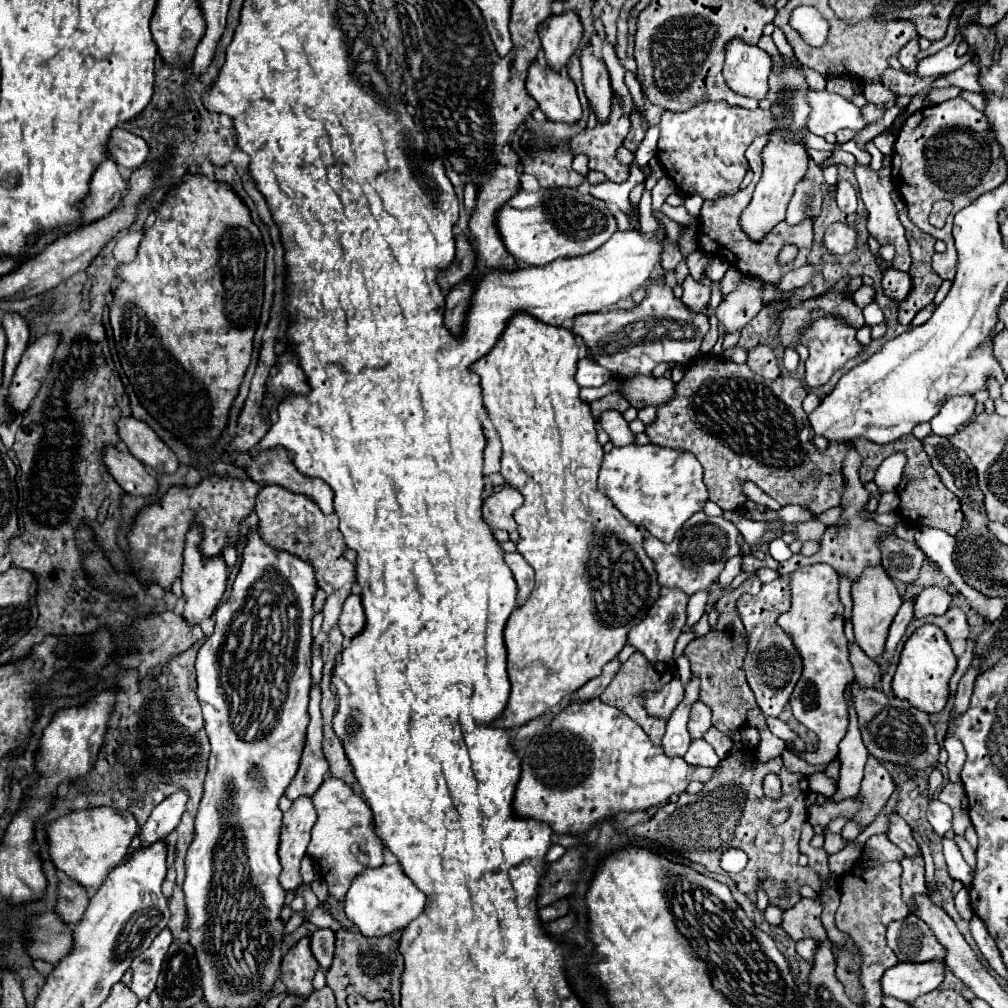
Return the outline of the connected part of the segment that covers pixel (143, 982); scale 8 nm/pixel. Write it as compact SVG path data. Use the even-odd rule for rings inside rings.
M164 929L164 931L160 931L160 935L152 941L152 945L150 945L146 951L142 951L142 953L132 961L132 965L130 965L130 969L132 969L132 981L130 981L128 987L130 987L140 999L148 997L148 995L154 991L154 987L156 987L156 977L158 977L158 973L160 973L160 965L162 965L162 959L164 959L164 955L166 955L170 943L172 943L172 933L170 933L170 929Z

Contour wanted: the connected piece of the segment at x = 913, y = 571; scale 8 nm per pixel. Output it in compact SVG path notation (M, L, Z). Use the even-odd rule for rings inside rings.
M888 533L880 541L880 551L882 551L882 567L892 579L910 583L918 577L918 571L924 561L920 549L898 539L894 533Z

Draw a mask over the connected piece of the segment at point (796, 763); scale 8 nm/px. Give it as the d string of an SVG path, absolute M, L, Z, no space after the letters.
M784 751L782 753L782 761L788 767L788 771L792 771L792 773L812 775L812 773L818 773L818 769L822 769L822 765L808 765L806 761L802 761L798 755L794 755L790 751Z

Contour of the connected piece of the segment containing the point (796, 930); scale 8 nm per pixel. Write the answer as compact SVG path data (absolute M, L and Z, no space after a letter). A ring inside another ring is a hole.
M800 899L792 909L784 911L780 927L794 941L800 941L800 939L806 939L806 937L812 937L816 941L824 941L826 929L820 923L820 913L822 913L820 901Z

